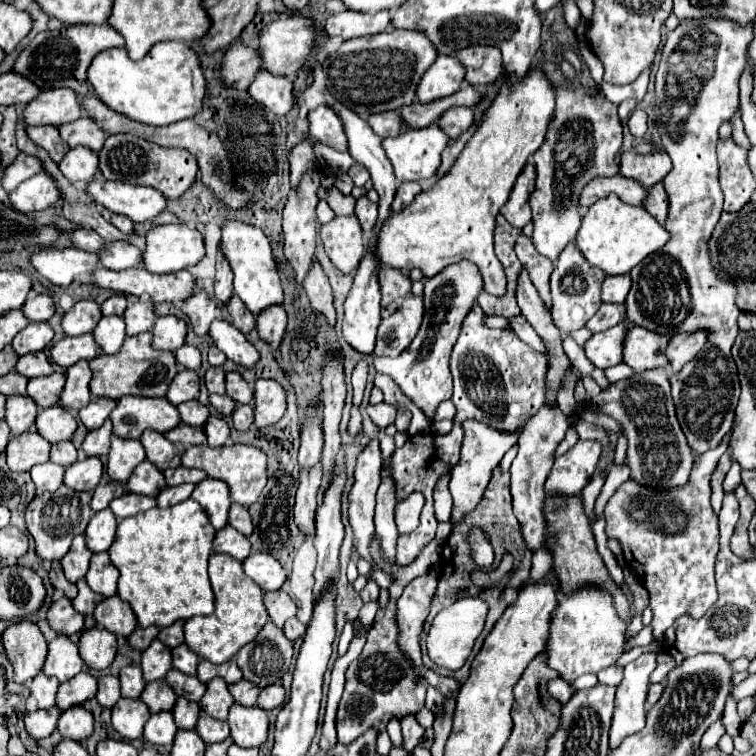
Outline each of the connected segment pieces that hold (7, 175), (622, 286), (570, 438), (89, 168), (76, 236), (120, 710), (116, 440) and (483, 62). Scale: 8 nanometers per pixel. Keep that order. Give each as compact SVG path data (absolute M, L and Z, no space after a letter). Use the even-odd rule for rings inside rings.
M19 153L19 155L15 157L15 161L5 167L5 171L3 171L3 175L1 175L1 185L3 185L3 189L5 189L7 193L11 193L19 183L27 181L29 177L37 175L39 171L43 171L39 159L29 157L29 155L25 155L25 153Z
M621 275L621 277L605 277L601 285L601 301L603 303L623 303L627 293L629 293L631 277Z
M569 427L569 431L567 431L567 435L565 435L565 439L561 441L561 445L557 447L557 453L555 455L563 455L567 449L571 449L575 443L579 441L579 435L577 435L577 431L573 429L573 427Z
M75 147L65 153L65 157L59 163L59 171L71 181L83 181L89 183L97 171L99 159L97 155L87 147Z
M79 227L79 229L71 231L71 243L77 249L91 251L91 253L99 253L103 249L103 239L97 237L97 233L93 233L93 229L89 229L89 227Z
M119 699L113 707L113 727L123 739L141 739L143 725L147 723L149 715L149 707L141 699Z
M111 437L111 451L107 459L107 473L113 481L127 483L133 469L145 459L145 449L141 441L121 441L121 437Z
M471 45L457 53L465 67L465 79L471 85L487 85L501 73L501 51L487 45Z

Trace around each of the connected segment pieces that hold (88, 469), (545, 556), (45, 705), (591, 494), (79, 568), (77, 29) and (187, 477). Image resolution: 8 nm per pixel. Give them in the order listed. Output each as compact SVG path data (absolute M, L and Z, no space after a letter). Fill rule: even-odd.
M87 457L65 469L65 485L75 491L93 491L103 475L103 463L97 457Z
M541 547L541 549L535 551L535 555L532 556L529 577L537 581L537 579L543 579L549 571L551 571L551 555L549 555L547 549Z
M39 673L29 687L31 687L31 695L37 699L39 709L51 709L55 705L55 695L59 689L59 681L55 677L47 677L45 673Z
M603 472L595 474L588 485L583 489L581 497L583 499L583 506L586 515L593 521L595 519L595 513L593 508L598 495L605 483L607 475Z
M77 535L73 539L73 545L69 549L69 553L61 559L61 565L63 565L63 571L65 571L65 577L69 581L79 581L85 577L85 573L89 571L89 561L91 561L91 551L87 549L85 545L85 535Z
M63 25L61 29L39 33L15 59L11 71L33 81L41 91L67 87L73 89L79 97L89 97L93 93L87 81L87 67L93 57L109 47L123 47L121 35L109 25Z
M177 467L177 469L167 469L163 471L167 485L183 485L183 483L199 483L203 479L207 479L207 473L201 469L189 469L189 467Z

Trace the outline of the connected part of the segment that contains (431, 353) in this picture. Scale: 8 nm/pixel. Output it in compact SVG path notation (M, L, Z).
M459 261L455 265L449 265L435 277L425 279L425 317L413 343L399 357L373 357L377 373L389 375L407 395L407 399L411 399L411 403L415 403L425 413L429 421L433 421L439 403L451 399L453 379L449 373L449 355L459 337L461 323L469 313L473 301L477 301L481 289L481 273L471 261Z

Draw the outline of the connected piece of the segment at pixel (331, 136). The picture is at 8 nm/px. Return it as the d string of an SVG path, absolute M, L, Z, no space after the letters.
M319 105L317 109L309 111L309 137L337 149L337 151L347 151L347 137L343 131L343 125L339 117L329 109L327 105Z

